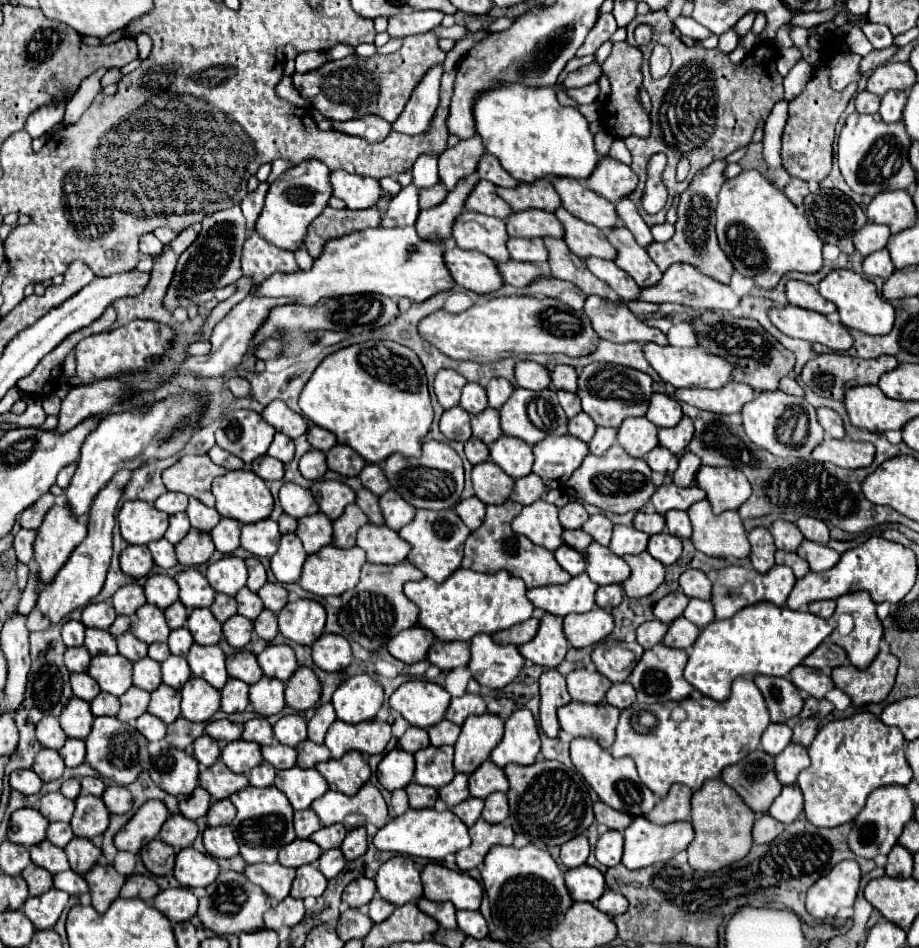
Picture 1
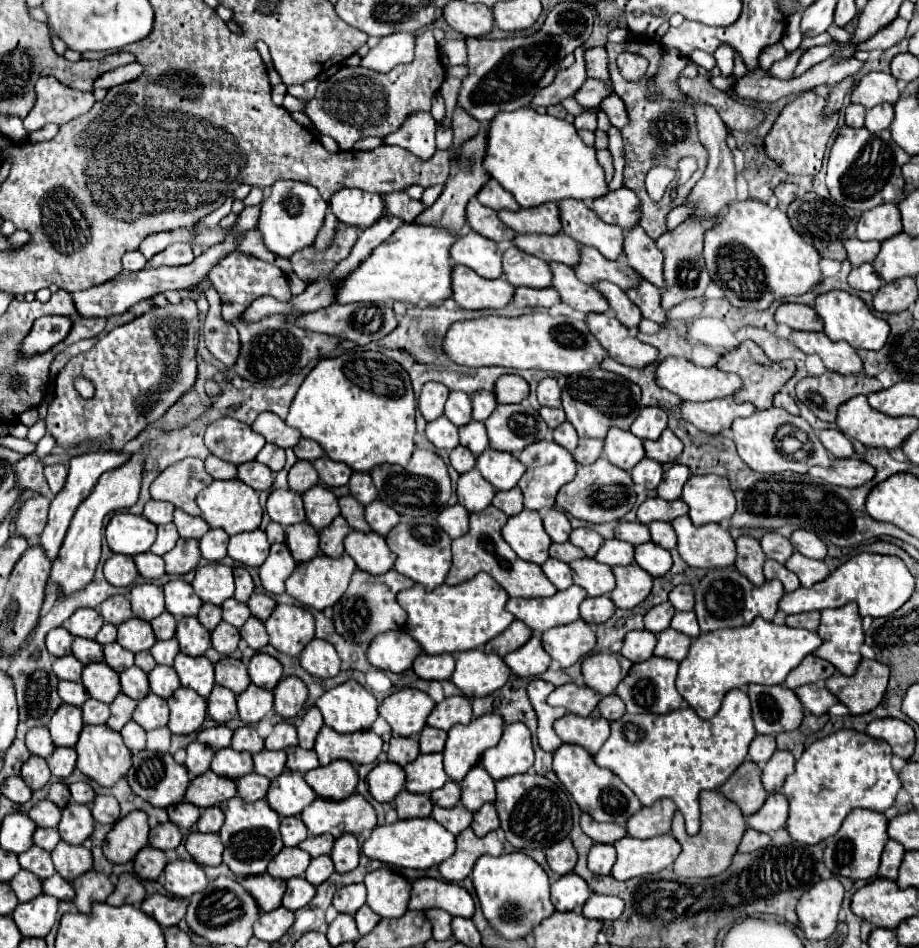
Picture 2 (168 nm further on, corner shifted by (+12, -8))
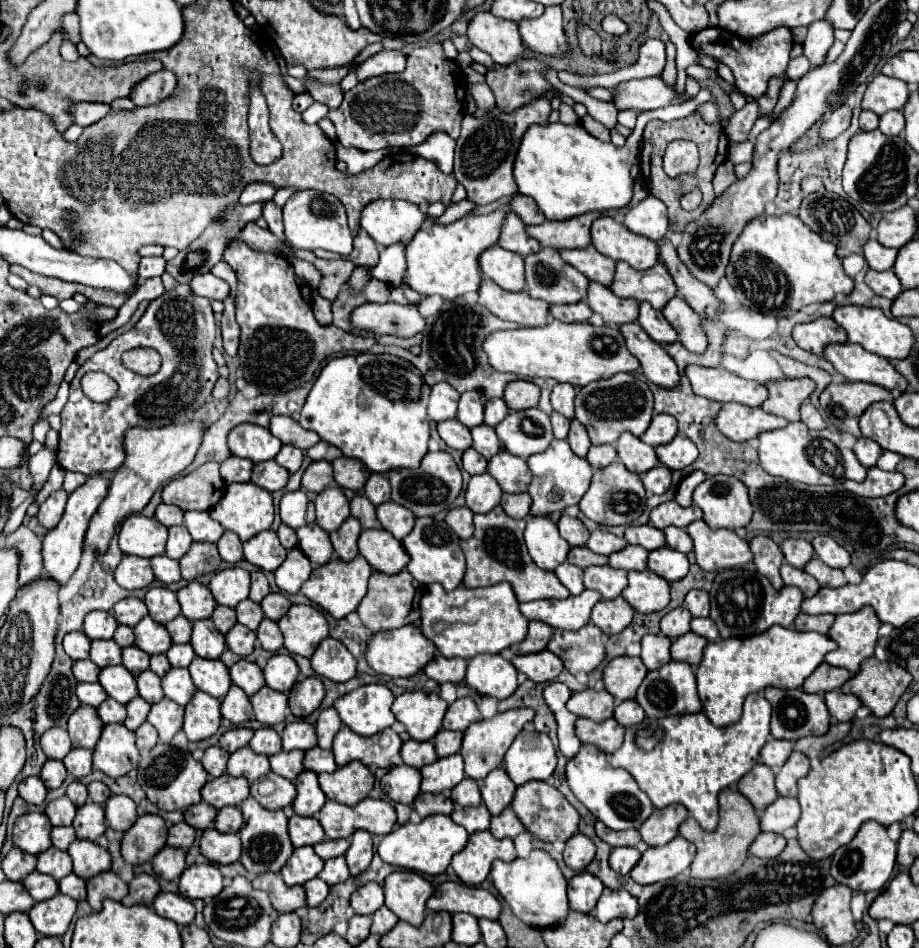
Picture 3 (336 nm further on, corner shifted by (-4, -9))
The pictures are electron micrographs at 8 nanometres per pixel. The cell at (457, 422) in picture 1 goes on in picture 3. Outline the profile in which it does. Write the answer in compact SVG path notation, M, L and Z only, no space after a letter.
M458 419L442 421L442 423L438 425L438 433L440 433L442 441L444 441L450 449L466 451L466 449L472 445L470 429L468 429L466 425L462 425Z

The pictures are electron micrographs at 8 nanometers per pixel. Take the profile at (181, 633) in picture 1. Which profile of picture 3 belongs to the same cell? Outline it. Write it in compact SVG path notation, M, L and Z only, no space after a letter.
M190 643L188 645L172 645L168 649L168 653L166 653L166 657L170 659L172 667L188 667L192 663L194 655L196 653L194 653L194 649L192 649Z

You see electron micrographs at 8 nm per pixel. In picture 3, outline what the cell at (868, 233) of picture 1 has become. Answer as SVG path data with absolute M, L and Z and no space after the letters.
M870 239L864 245L864 257L866 257L870 269L874 269L874 271L888 271L888 269L892 269L896 255L898 255L898 249L882 247L876 239Z

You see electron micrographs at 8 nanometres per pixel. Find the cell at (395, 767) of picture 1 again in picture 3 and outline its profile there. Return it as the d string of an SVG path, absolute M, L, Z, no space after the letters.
M400 765L400 767L392 767L382 777L382 789L392 801L412 805L412 801L420 793L420 781L422 781L422 775L418 769Z

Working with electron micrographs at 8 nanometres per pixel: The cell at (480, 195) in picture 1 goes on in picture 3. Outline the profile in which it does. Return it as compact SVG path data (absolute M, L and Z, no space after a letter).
M514 213L506 215L506 221L504 221L504 227L502 227L498 245L502 249L508 249L508 251L518 253L522 257L540 251L540 243L536 243L536 239L526 235L526 225Z

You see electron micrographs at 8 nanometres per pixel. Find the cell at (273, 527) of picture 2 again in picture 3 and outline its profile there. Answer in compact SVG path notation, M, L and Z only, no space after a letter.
M280 525L280 529L278 529L278 539L280 539L280 543L282 543L282 547L286 547L286 549L294 549L296 545L298 545L298 539L296 539L296 531L294 529L290 529L288 525Z

